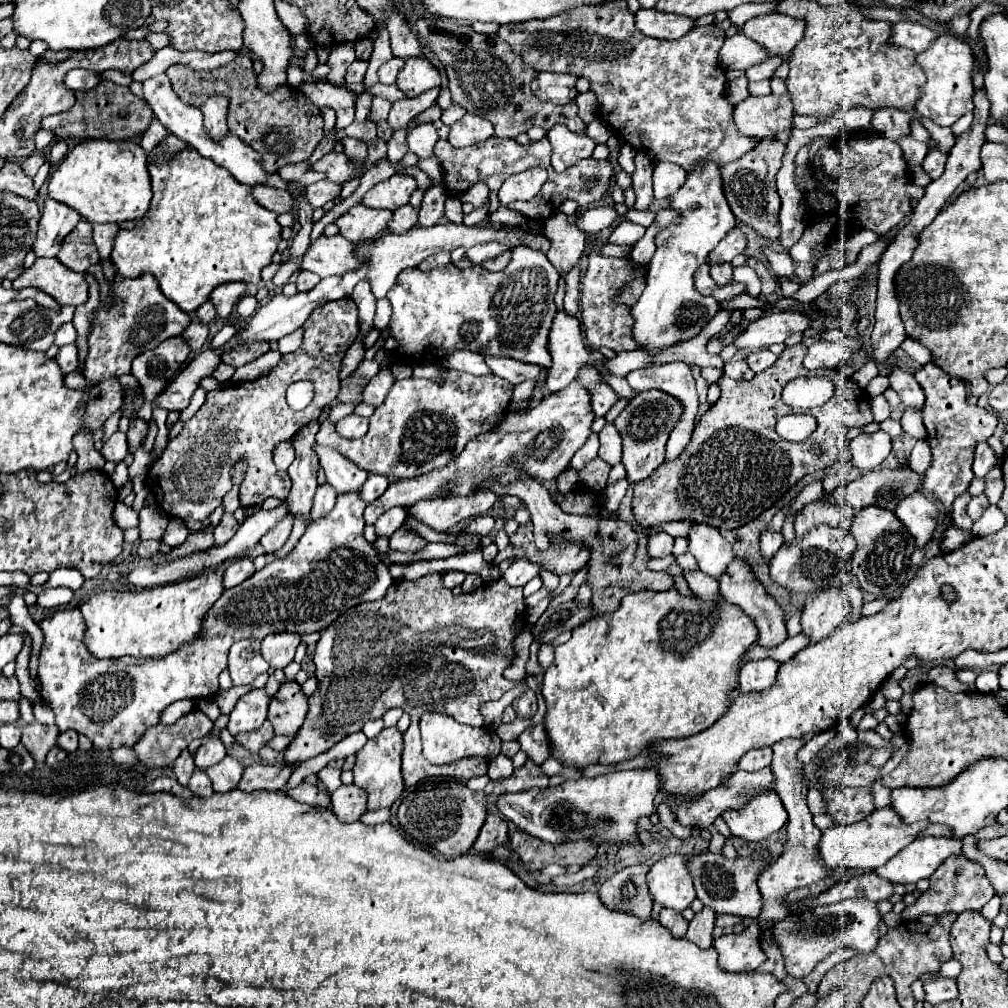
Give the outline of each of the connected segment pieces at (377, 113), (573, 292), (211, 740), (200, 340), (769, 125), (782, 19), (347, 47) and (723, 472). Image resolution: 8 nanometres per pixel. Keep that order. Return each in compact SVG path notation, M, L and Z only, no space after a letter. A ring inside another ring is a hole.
M374 97L374 101L372 101L372 111L370 111L370 119L372 119L372 121L386 119L390 107L392 107L392 103L386 101L384 97Z
M574 269L570 277L566 277L566 297L564 297L564 313L570 317L578 315L578 299L580 299L580 269Z
M204 737L202 745L194 755L194 761L198 769L208 769L220 763L224 757L226 757L226 747L222 745L222 741L218 737Z
M194 315L190 327L186 329L186 333L182 333L182 337L188 341L192 351L200 351L208 339L208 325L200 323L200 319Z
M784 95L748 97L734 111L734 123L746 137L766 139L780 131L792 129L794 109Z
M760 15L750 19L742 33L762 45L770 55L786 55L790 53L798 41L804 37L804 21L792 19L788 15Z
M342 43L342 45L332 47L330 59L328 59L328 65L332 67L332 71L328 73L328 81L330 81L332 85L344 83L344 73L346 73L348 65L350 65L354 59L356 59L356 57L354 57L354 45Z
M800 343L784 349L770 369L754 375L750 381L736 381L730 377L722 377L718 381L722 395L702 415L684 451L676 459L660 465L650 479L634 485L632 513L644 529L684 519L714 525L718 529L742 527L782 499L804 475L812 475L840 461L840 451L836 447L838 433L842 433L842 429L864 427L874 421L868 393L836 369L806 369L802 365L804 355L806 345ZM802 375L826 377L836 383L836 391L826 405L808 411L818 421L810 439L804 443L790 443L776 437L774 425L784 415L806 413L802 409L788 407L780 397L784 385ZM812 443L822 445L824 453L814 455L810 451Z

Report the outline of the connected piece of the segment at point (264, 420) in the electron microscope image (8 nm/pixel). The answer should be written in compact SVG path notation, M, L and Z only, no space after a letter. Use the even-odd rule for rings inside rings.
M340 299L332 303L324 303L312 311L312 315L304 323L304 341L302 347L294 353L288 353L280 359L280 363L262 379L256 381L246 381L236 385L230 385L220 391L210 391L206 397L206 403L198 409L198 413L184 423L182 431L168 441L164 453L158 457L158 461L152 463L148 471L148 487L152 495L156 497L158 505L164 509L168 517L178 517L182 521L204 521L210 517L210 513L222 503L222 497L232 489L230 481L230 469L232 465L244 457L248 463L244 483L240 485L240 503L244 507L252 505L262 505L268 497L276 497L284 501L290 493L290 477L288 473L282 473L276 469L272 461L272 451L280 441L292 439L304 425L316 421L326 405L330 405L338 391L340 391L340 363L348 351L348 347L354 343L358 337L358 307L352 299ZM308 379L314 383L316 395L312 403L304 411L292 411L286 403L286 389L292 381Z

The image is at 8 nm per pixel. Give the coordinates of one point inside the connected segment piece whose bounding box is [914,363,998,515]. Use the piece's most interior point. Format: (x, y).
(954, 428)

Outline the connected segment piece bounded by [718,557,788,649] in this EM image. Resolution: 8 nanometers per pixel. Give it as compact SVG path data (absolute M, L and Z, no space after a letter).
M736 557L736 559L726 567L726 571L720 575L718 583L720 583L720 593L722 593L722 597L724 597L726 601L738 605L748 617L754 619L754 623L756 623L756 627L758 627L758 631L760 631L760 639L758 639L758 645L760 645L760 647L772 649L772 647L780 645L780 643L788 637L786 625L784 625L784 611L782 611L780 605L774 601L774 597L770 597L770 595L766 593L764 585L756 579L756 575L752 573L750 565L748 565L744 559L738 559L738 557Z

